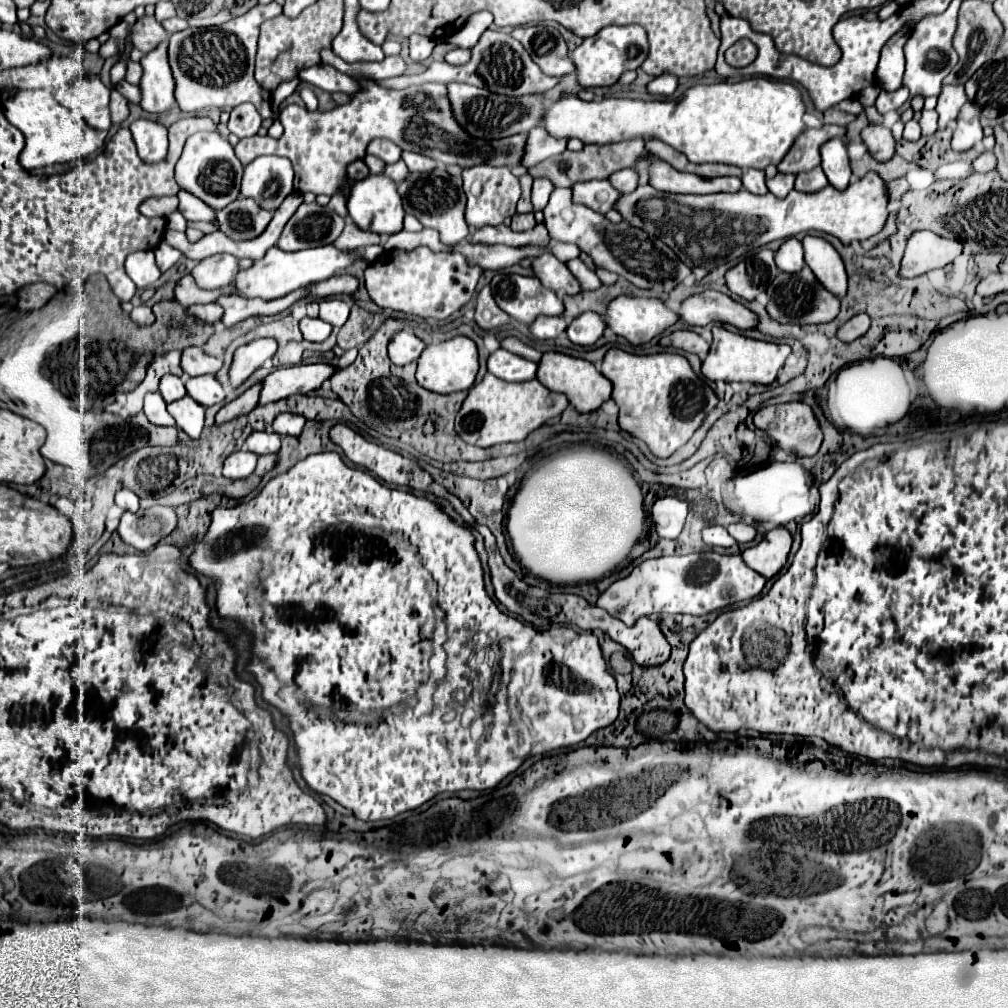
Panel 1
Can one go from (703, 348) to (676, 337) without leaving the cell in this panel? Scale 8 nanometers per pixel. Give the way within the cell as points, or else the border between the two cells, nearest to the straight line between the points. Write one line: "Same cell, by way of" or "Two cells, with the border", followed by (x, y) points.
Same cell, by way of (700, 345)

